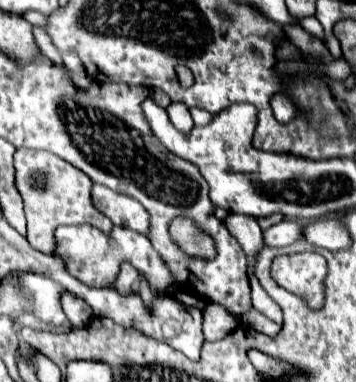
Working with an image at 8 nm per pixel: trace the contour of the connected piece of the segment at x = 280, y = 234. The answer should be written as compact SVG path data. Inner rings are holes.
M284 219L283 222L279 222L279 224L271 226L269 230L265 230L263 238L265 238L265 244L283 248L283 246L289 246L293 242L303 240L303 226L295 220Z

